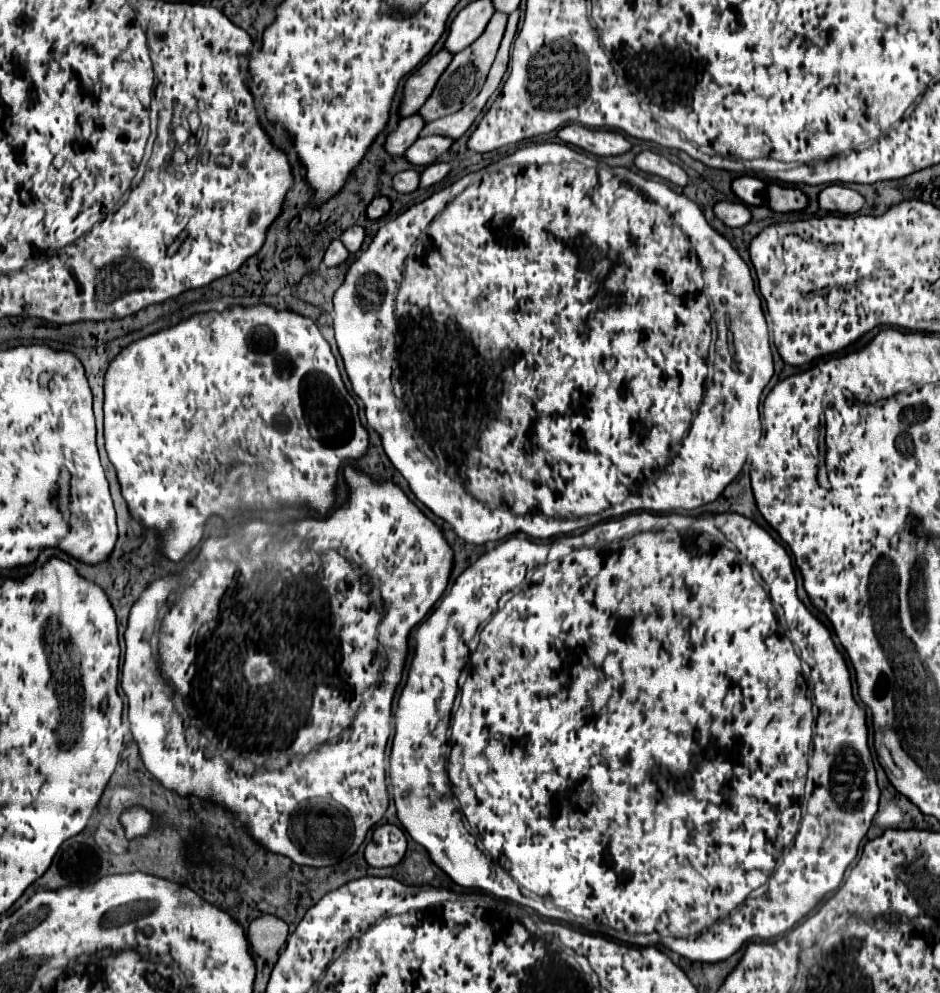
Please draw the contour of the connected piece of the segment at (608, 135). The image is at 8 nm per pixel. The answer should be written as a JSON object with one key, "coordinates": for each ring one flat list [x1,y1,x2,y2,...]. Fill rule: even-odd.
{"coordinates":[[568,124,558,132,558,138,566,144,582,148,594,156,618,156,632,148,624,134,614,130,590,130,580,124]]}

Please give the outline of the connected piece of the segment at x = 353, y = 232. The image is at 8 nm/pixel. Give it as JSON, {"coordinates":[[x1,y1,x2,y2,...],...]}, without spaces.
{"coordinates":[[350,226,342,236,340,240,344,242,344,246,354,254,360,250,362,242,364,242,364,228,362,226]]}

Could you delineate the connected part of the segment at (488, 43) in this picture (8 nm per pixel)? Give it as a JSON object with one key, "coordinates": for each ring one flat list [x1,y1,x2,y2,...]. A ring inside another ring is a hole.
{"coordinates":[[496,12,494,18,488,22,484,34,472,46,468,46,462,52,454,54,454,60,450,62,450,66,446,68,446,72,440,76,440,80,438,80,434,92,432,92,432,98,428,98,426,104,420,108,420,114,424,116,426,122,432,122,436,118,454,114,454,112,458,112,460,108,464,108,466,104,470,104,476,98,476,94,480,92,480,84,484,86,486,76,488,76,488,70,490,70,490,66,492,66,492,62,496,58,500,40,504,36,506,20,508,20,508,14]]}

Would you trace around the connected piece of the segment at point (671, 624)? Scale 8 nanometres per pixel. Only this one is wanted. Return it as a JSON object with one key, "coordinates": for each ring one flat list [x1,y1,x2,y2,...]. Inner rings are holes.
{"coordinates":[[642,511,598,524,578,536,564,536,562,544,570,546,572,552,554,562,546,562,550,550,548,544,538,544,528,538,510,538,502,542,498,548,480,556,470,568,466,568,460,574,448,596,440,600,434,612,416,630,414,660,410,664,408,680,396,708,396,734,390,754,390,780,392,780,394,804,404,830,412,836,412,840,416,840,420,846,424,846,430,852,434,864,440,866,458,886,490,892,496,898,528,906,536,910,540,916,564,920,574,928,584,928,592,932,602,932,604,928,624,930,624,934,610,934,610,936,628,944,642,944,642,946,659,942,662,946,672,946,670,949,673,952,692,961,715,963,726,960,728,956,738,952,752,938,770,940,788,932,828,892,834,892,840,886,844,872,854,862,858,846,866,836,872,818,878,810,880,790,876,784,876,770,868,748,866,714,852,696,848,666,844,662,844,656,836,650,828,628,818,618,814,618,796,596,794,568,784,546,776,544,776,540,764,528,760,528,756,522,740,514,714,514,714,524,720,524,718,526,720,532,726,536,726,540,732,540,738,552,724,548,710,534,688,536,684,530,690,524,692,524,690,516,688,518,682,514,656,516,651,512],[752,570,760,574,762,584,754,580],[516,586,520,586,520,592,512,596,498,610,502,594,512,592],[480,626,482,626,480,644,478,650,470,656,468,642,478,632],[469,657,472,664,470,664,470,674,460,692,460,706,454,714,452,750,448,756,448,774,446,774,446,730,450,724,452,704,458,694,458,678],[810,738,812,738,810,774,814,782,814,794,808,802,806,816,802,818,800,824,800,802,804,796,804,782,808,772],[460,810,466,814,466,822,470,824,472,834,480,836,486,854,478,852,474,836,466,828,464,814,460,814],[766,882,768,890,752,896,752,892,764,886]]}

